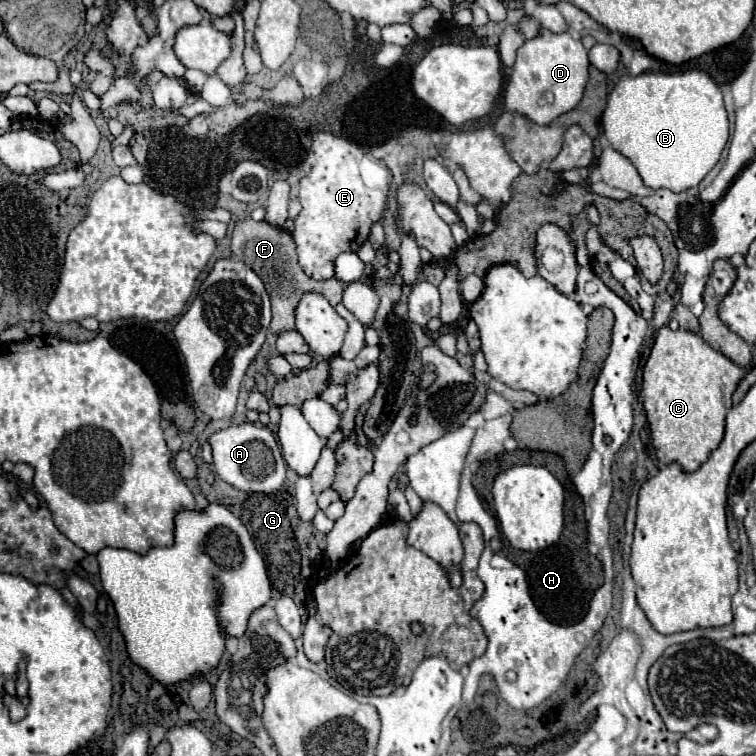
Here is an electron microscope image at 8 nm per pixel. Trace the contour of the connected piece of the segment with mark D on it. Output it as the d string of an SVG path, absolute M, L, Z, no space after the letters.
M544 30L540 36L526 40L518 50L514 72L502 96L502 110L520 114L540 126L550 124L582 100L588 82L588 66L588 50L576 36L570 32L552 34Z

